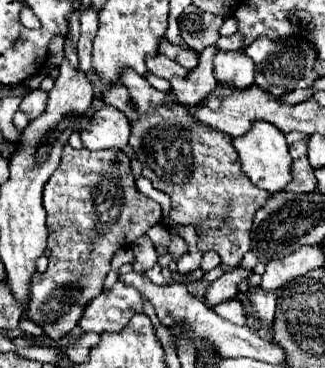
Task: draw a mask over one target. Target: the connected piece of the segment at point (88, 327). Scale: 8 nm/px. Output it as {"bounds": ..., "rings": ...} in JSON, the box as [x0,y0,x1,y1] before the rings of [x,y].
{"bounds":[78,281,142,333],"rings":[[[116,281],[112,289],[104,291],[98,299],[92,299],[86,305],[78,327],[84,333],[118,331],[134,313],[142,313],[142,295],[132,286]]]}

